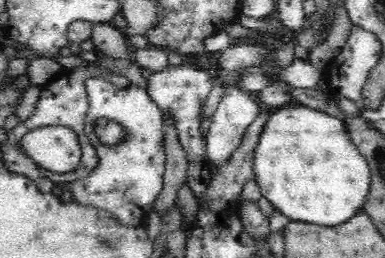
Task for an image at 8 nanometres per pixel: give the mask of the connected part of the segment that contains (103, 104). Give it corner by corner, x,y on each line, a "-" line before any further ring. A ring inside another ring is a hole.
104,76
88,78
85,86
90,106
84,131
90,145
96,148
96,156
100,163
80,182
66,182
64,185
56,183
56,191
68,187
73,193
73,201
103,209
126,227
146,228
153,203
163,187
166,163
163,113
148,96
147,91
138,86
131,85
126,89
120,89
-
98,119
114,120
125,129
127,136
114,145
100,143
98,134
94,132
94,123

